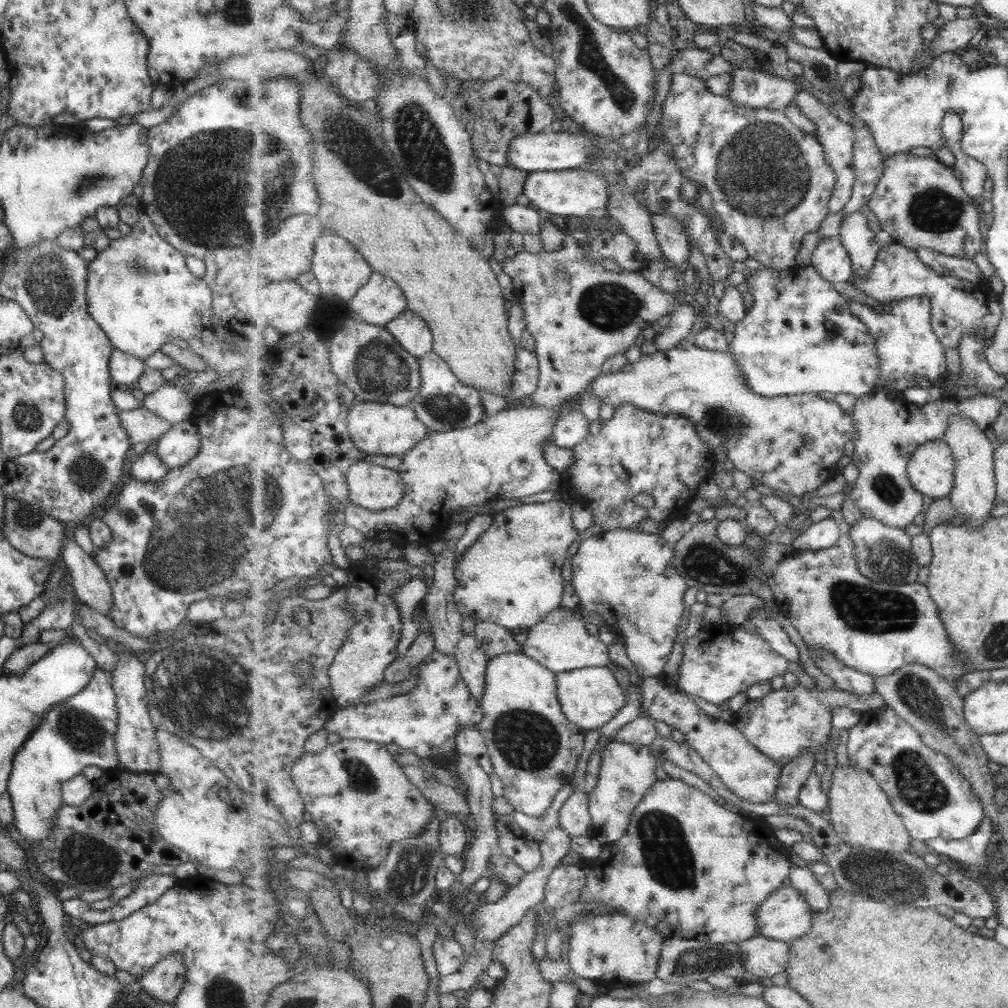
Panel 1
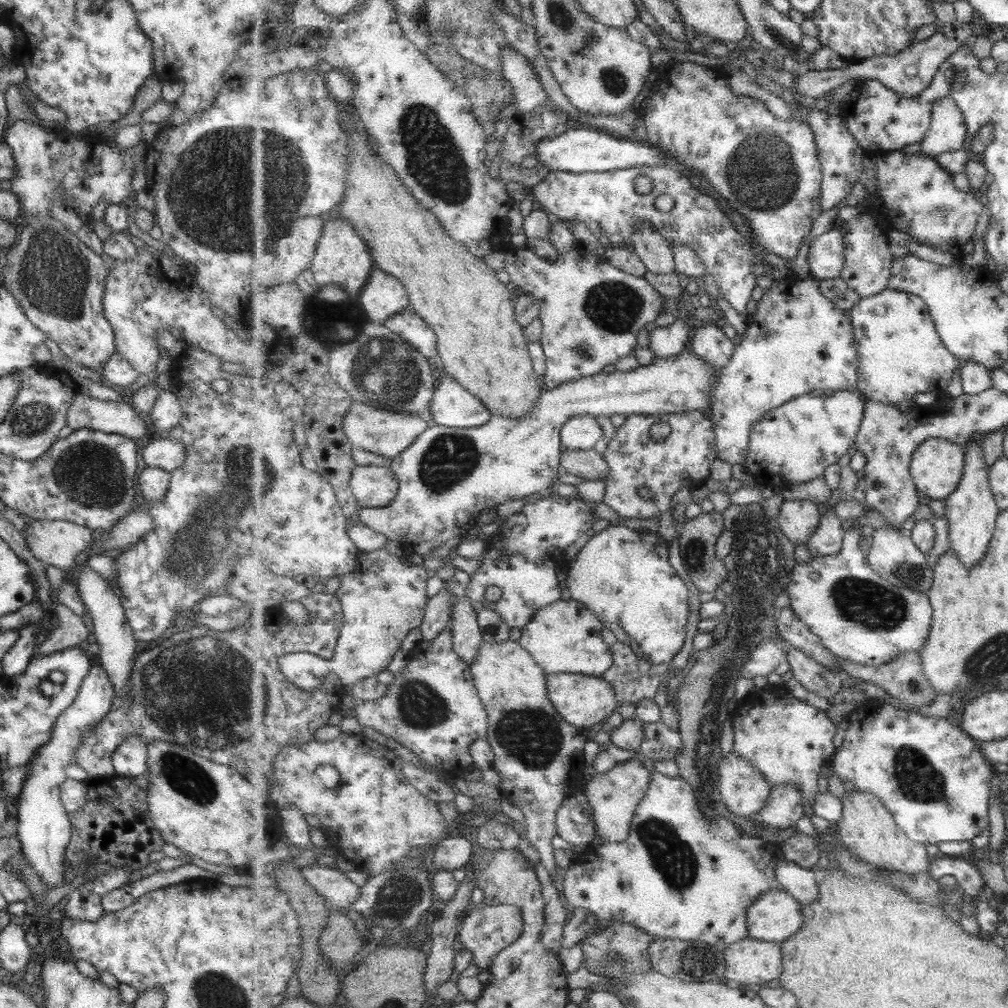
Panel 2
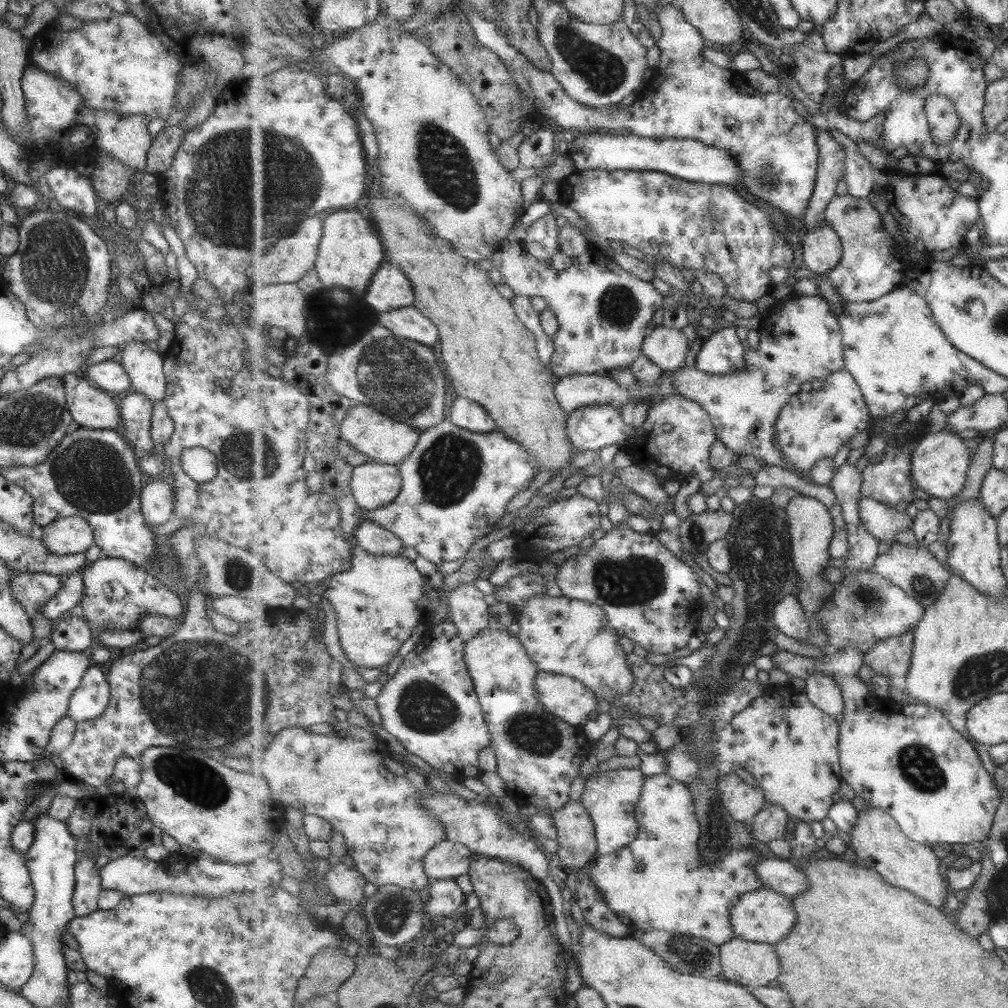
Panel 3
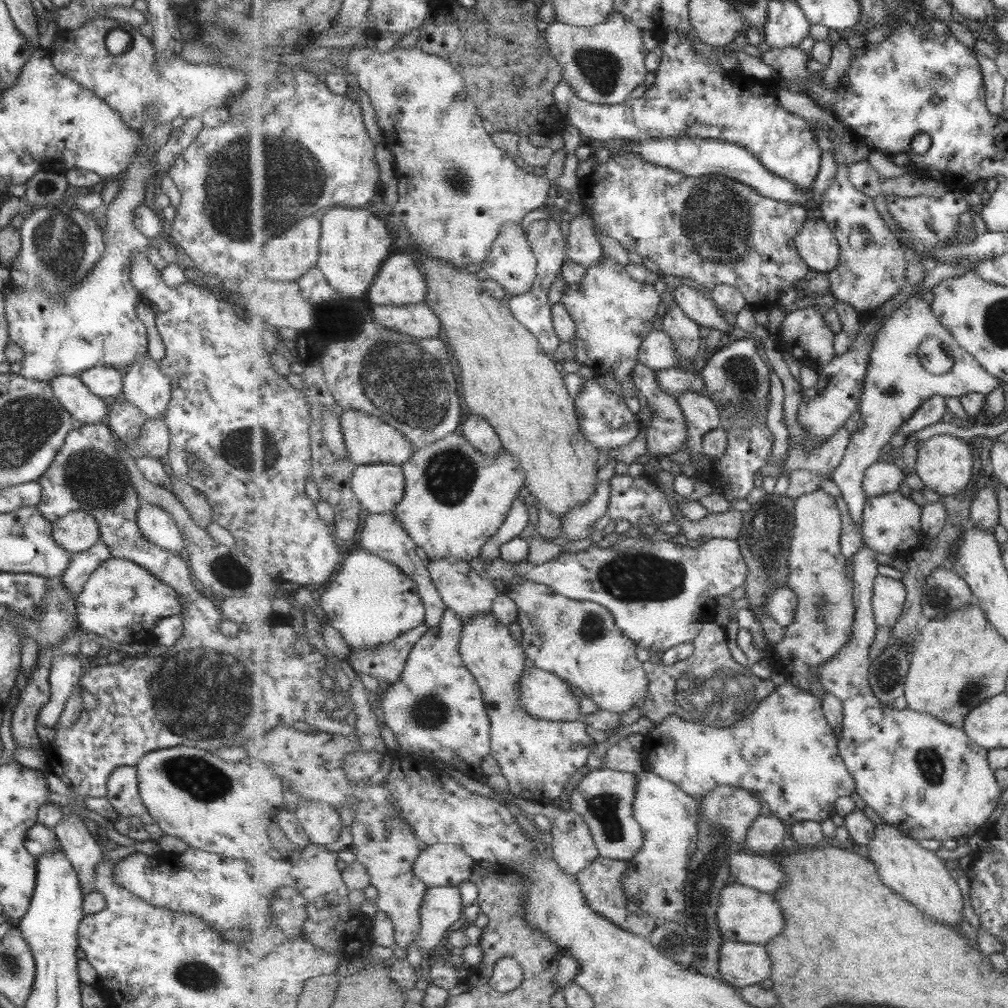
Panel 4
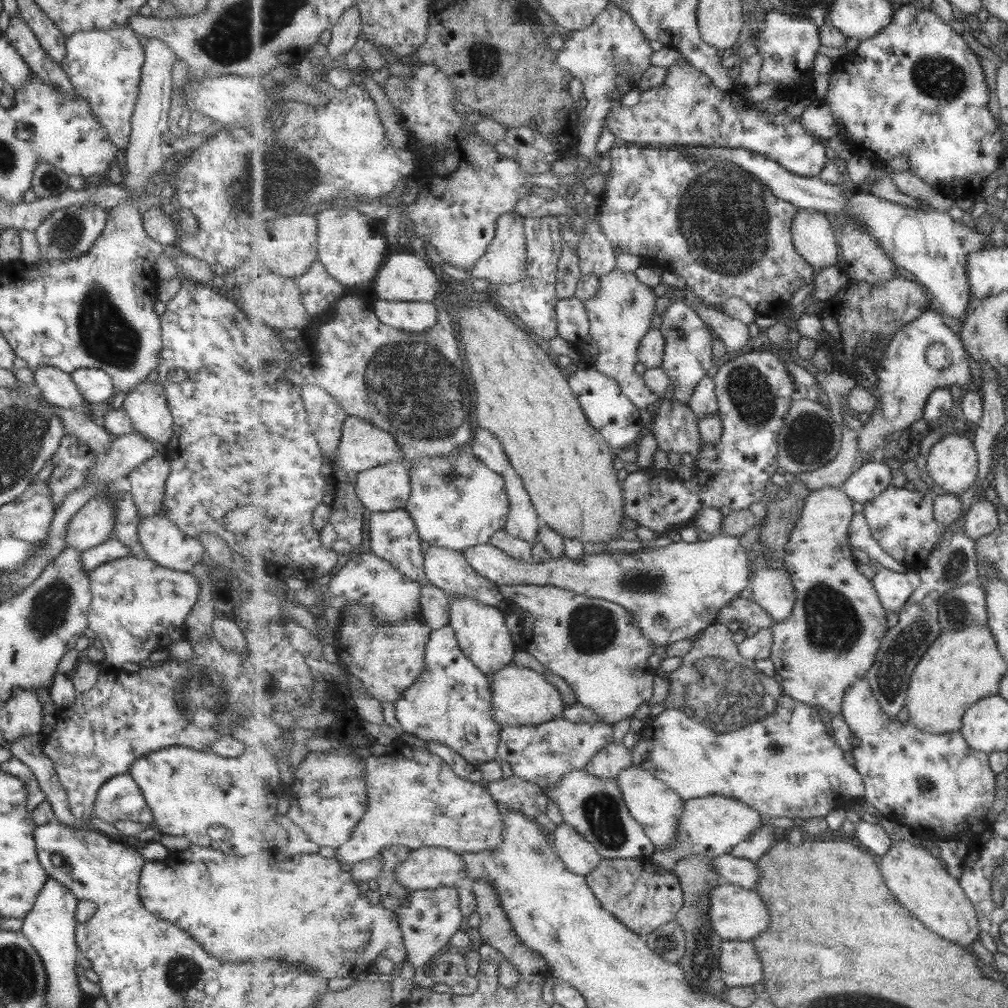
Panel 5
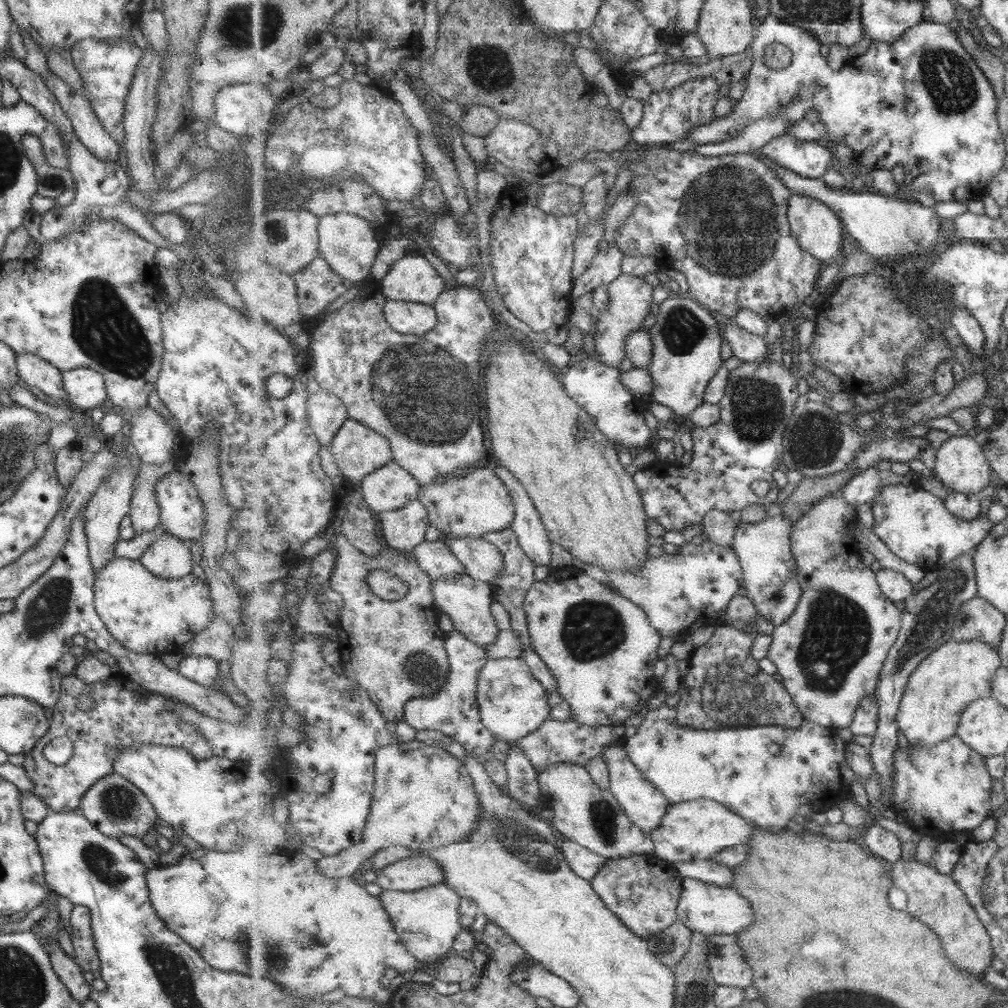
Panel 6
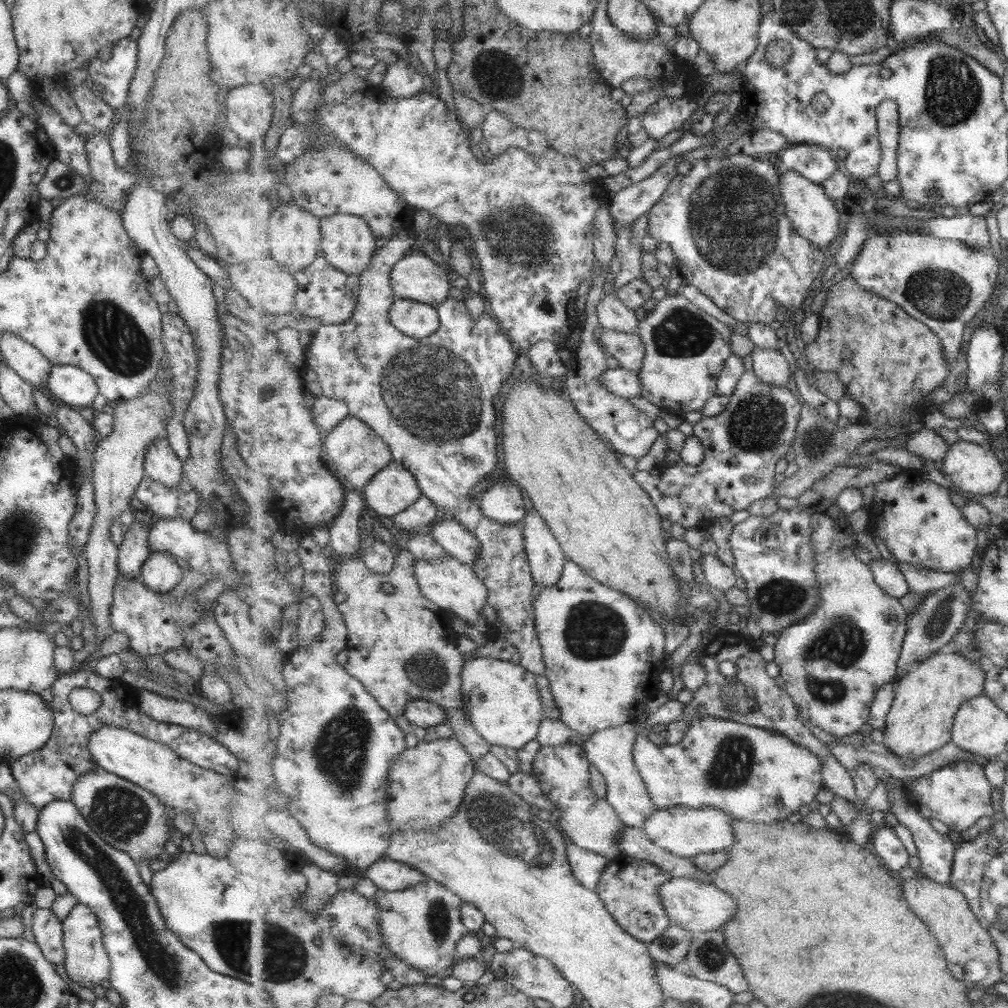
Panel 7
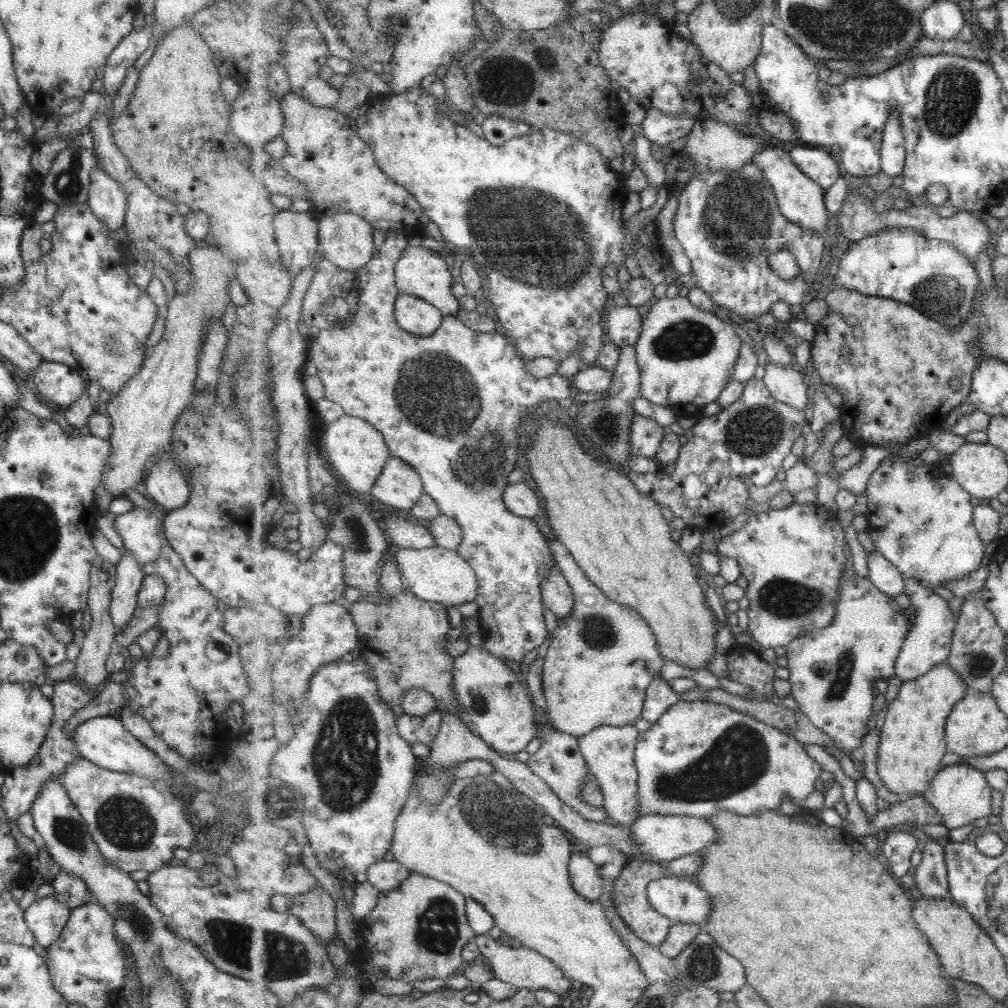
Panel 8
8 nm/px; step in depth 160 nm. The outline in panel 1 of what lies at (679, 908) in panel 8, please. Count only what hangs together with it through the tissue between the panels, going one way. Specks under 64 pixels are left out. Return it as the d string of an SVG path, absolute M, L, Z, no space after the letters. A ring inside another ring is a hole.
M796 888L777 889L758 908L759 935L791 943L810 934L814 913Z

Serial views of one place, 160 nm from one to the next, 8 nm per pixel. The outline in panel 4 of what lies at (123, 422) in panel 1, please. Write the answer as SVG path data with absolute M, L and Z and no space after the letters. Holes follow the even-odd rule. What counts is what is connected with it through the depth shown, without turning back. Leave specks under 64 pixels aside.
M78 375L53 376L48 382L59 406L63 407L82 425L104 422L108 413L105 403L97 395L91 394L80 382Z

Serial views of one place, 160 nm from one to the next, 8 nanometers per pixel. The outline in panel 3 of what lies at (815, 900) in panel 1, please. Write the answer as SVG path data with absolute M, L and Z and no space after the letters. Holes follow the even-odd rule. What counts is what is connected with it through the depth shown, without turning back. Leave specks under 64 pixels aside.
M763 856L763 859L757 861L755 872L765 887L778 891L790 899L810 889L807 875L797 870L791 862L787 862L787 859Z

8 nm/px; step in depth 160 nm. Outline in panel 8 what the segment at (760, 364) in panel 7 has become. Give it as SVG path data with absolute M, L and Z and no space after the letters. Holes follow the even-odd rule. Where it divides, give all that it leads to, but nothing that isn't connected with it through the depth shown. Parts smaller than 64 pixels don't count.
M769 361L762 380L770 388L775 399L786 402L798 408L803 414L809 415L807 408L812 404L812 400L809 400L807 394L807 380L799 368L777 366Z

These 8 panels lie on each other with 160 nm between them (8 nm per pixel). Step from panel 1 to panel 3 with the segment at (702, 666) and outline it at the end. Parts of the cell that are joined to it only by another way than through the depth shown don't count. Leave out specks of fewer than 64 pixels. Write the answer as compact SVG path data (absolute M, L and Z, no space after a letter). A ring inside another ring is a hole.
M850 644L845 648L840 648L835 654L826 653L822 658L809 658L793 654L785 649L779 649L776 655L773 655L771 660L773 665L786 673L787 675L797 676L802 679L807 678L812 672L821 671L825 674L830 674L843 689L843 704L845 704L845 710L841 710L842 720L839 724L839 766L841 766L841 774L843 774L843 780L853 789L855 796L864 800L865 805L869 808L879 808L885 810L891 817L895 818L895 821L902 828L903 833L907 835L910 840L919 842L930 847L942 846L944 843L951 844L979 844L981 840L989 839L989 832L993 828L993 818L995 818L995 812L1001 804L1001 797L1004 792L995 785L993 777L989 775L989 772L983 767L983 762L979 758L979 752L975 750L975 746L961 734L957 732L953 726L951 726L950 719L946 717L940 710L929 705L900 705L893 703L888 699L880 699L869 693L868 685L861 682L859 678L859 670L865 666L865 658L867 652L863 652L858 649L856 644Z

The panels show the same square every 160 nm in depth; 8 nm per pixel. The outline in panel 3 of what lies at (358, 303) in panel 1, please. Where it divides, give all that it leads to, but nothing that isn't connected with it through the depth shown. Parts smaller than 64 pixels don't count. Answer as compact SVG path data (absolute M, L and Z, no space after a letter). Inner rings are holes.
M385 260L375 273L365 300L377 312L389 312L393 309L413 306L413 302L417 300L413 284L405 270Z

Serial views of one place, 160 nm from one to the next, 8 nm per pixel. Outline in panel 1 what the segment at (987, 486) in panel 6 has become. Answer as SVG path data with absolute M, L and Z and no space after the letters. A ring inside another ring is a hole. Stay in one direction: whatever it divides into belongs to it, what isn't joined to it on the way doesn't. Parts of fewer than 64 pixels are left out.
M944 439L923 443L908 466L911 484L933 499L950 496L955 471L954 452Z

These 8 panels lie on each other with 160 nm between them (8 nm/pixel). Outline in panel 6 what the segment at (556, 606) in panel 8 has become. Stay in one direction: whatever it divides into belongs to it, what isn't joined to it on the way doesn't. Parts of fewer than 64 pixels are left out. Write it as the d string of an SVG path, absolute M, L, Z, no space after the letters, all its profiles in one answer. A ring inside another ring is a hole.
M494 456L490 458L488 465L506 483L510 489L510 495L514 498L516 515L512 527L518 535L518 541L523 550L526 550L535 566L547 566L551 570L550 573L553 572L555 568L550 566L553 542L542 521L542 515L535 506L534 499L530 497L523 483L509 469L498 463Z

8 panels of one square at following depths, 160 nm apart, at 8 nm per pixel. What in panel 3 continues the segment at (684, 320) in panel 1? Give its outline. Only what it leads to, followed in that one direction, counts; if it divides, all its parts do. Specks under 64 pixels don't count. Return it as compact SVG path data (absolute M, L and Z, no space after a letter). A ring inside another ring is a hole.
M661 325L649 331L642 347L642 354L664 371L675 372L685 367L689 343L691 343L690 332Z

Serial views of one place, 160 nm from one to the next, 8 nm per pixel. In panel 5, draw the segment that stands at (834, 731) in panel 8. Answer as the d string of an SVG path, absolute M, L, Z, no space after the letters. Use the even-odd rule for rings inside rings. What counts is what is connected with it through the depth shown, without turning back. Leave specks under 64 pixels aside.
M843 487L814 490L806 498L800 510L801 518L787 543L784 560L798 598L791 616L772 626L774 645L770 659L775 663L776 673L784 680L784 692L816 709L825 709L831 718L841 714L846 690L866 678L888 633L887 609L872 580L857 570L859 565L853 556L854 548L850 543L850 524L855 514L853 501Z

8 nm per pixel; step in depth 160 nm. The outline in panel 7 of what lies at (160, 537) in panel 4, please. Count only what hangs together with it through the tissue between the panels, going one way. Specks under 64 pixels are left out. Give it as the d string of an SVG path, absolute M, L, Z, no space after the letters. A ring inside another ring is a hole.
M167 552L149 553L138 574L141 582L156 593L174 590L184 571L175 563L175 557Z

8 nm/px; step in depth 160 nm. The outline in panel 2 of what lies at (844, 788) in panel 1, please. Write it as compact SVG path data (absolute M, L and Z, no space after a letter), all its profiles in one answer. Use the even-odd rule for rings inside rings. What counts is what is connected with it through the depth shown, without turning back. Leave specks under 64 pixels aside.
M853 789L842 796L843 820L832 829L839 839L855 856L861 860L889 872L901 872L909 875L927 874L931 870L933 858L927 854L927 848L920 842L915 842L903 834L903 830L894 820L894 815L871 792Z

